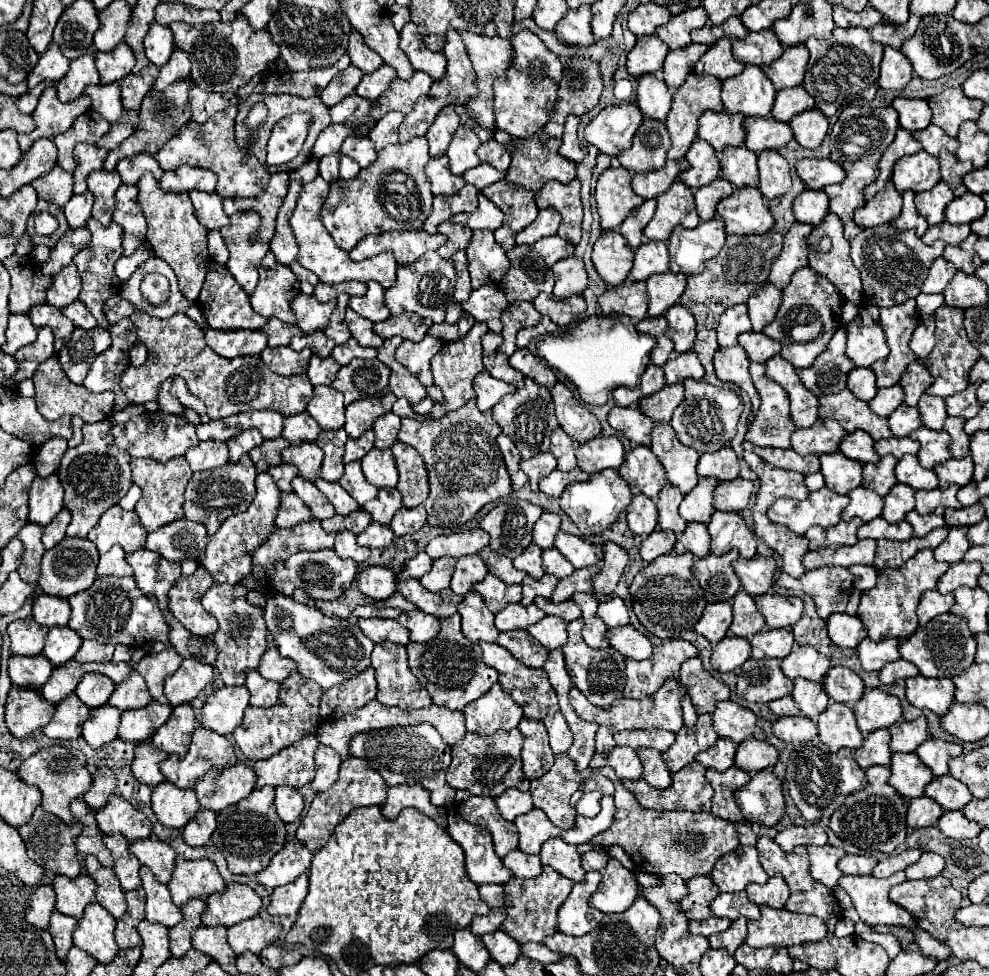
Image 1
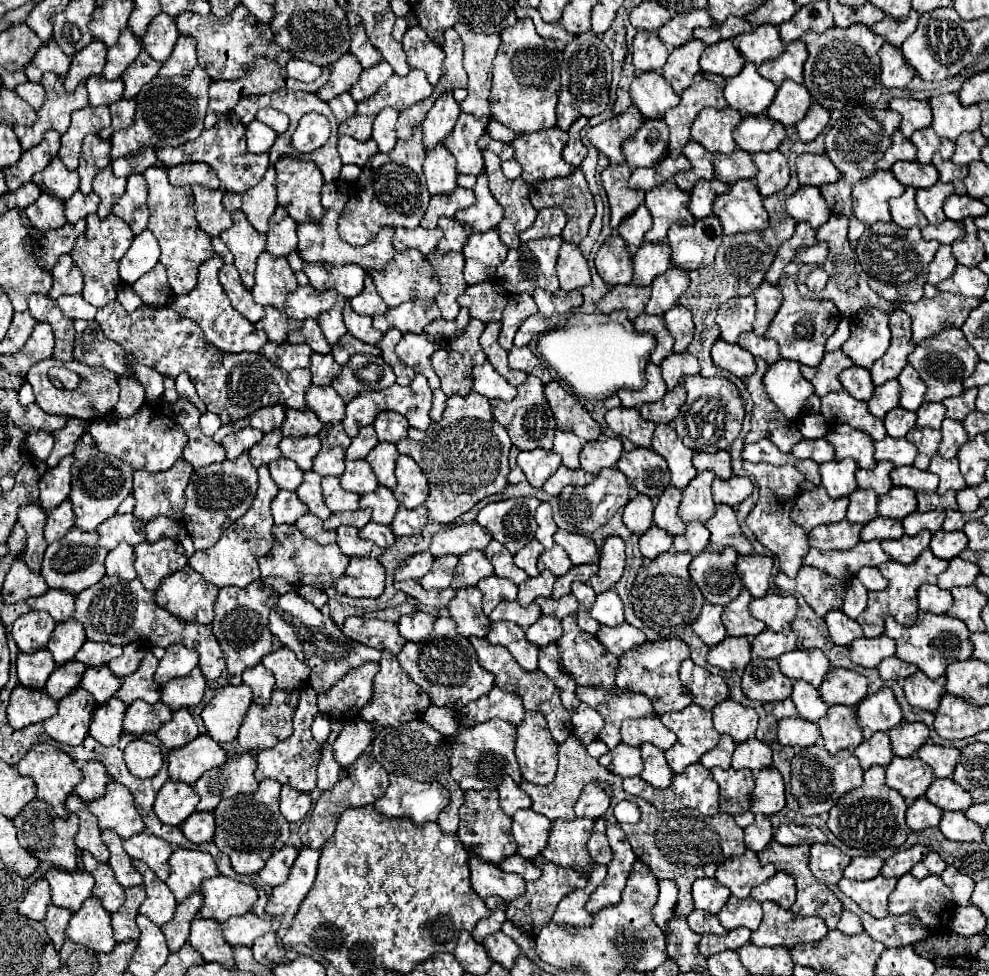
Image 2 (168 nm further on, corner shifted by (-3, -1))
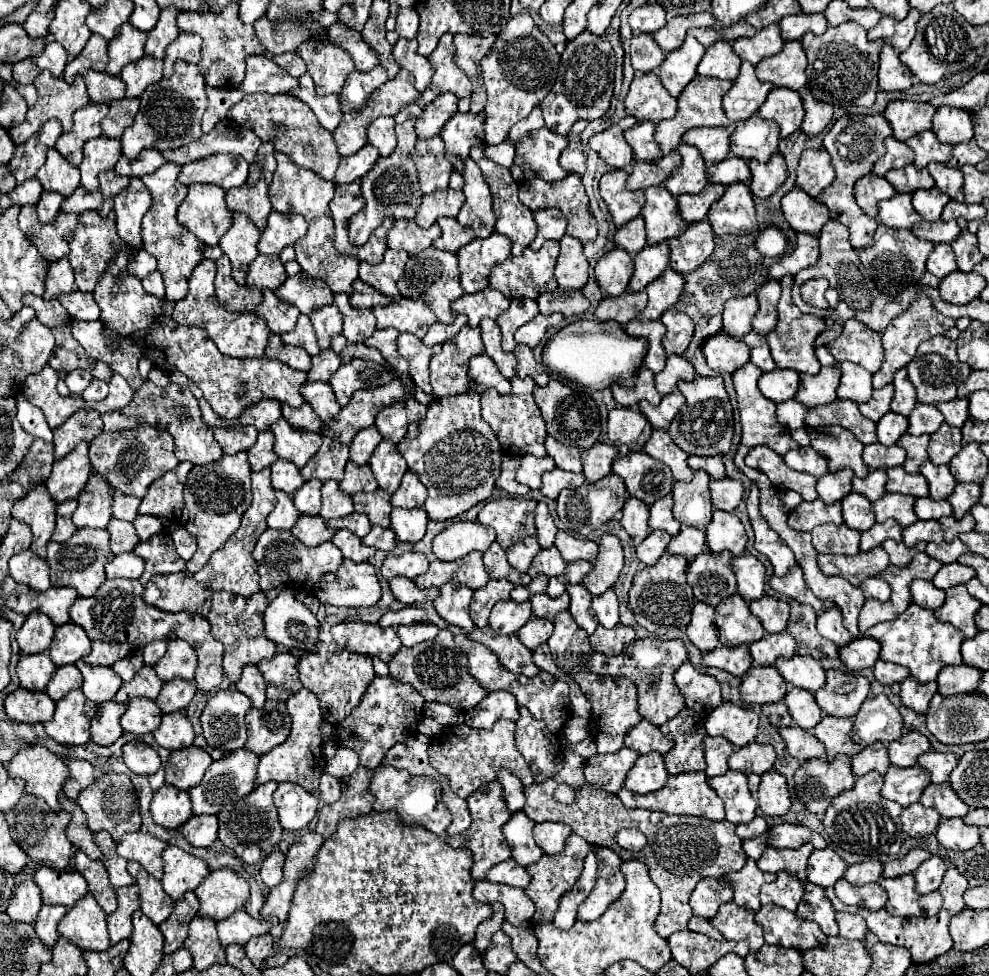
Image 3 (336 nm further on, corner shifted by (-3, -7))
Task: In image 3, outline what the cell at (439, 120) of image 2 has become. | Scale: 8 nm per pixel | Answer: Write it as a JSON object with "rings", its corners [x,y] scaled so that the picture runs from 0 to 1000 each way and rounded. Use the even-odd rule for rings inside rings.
{"rings":[[[449,95],[441,99],[427,116],[427,120],[421,122],[421,136],[425,142],[435,142],[445,138],[449,126],[463,114],[463,99],[457,95]]]}

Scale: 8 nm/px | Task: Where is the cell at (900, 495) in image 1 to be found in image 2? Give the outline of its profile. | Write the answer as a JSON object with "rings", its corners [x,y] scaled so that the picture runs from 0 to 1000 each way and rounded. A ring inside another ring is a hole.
{"rings":[[[902,499],[896,507],[888,509],[888,526],[900,532],[914,532],[926,524],[926,503],[918,499]]]}

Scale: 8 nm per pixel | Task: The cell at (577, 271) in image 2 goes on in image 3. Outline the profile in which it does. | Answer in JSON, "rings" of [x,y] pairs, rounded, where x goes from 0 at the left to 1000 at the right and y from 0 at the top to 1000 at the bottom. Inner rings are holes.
{"rings":[[[576,241],[566,247],[566,261],[560,284],[566,296],[588,296],[595,288],[595,265],[588,259],[588,249]]]}

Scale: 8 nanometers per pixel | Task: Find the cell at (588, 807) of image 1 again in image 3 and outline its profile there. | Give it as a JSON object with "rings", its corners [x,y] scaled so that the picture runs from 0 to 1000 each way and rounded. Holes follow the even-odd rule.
{"rings":[[[544,843],[540,847],[540,862],[552,876],[564,876],[570,872],[574,856],[578,856],[578,849],[570,843]]]}

